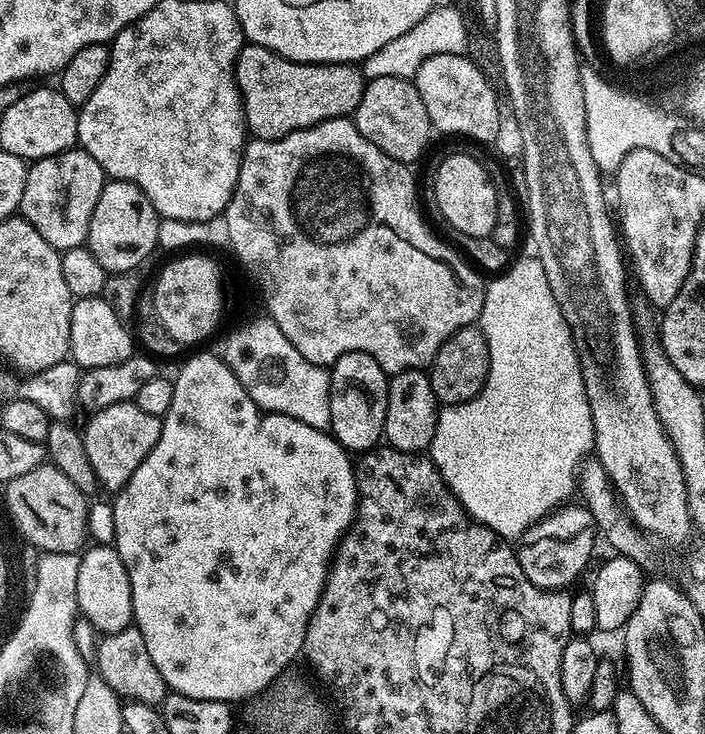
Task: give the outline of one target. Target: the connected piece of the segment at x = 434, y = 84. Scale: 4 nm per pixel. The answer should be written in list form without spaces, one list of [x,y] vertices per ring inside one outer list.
[[[434,54],[434,58],[426,58],[426,62],[418,66],[414,83],[437,133],[453,132],[488,144],[500,132],[500,104],[479,66],[468,59],[467,55]]]

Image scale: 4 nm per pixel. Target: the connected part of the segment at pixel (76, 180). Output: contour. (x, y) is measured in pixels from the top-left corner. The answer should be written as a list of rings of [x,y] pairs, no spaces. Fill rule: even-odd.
[[[74,147],[66,152],[31,161],[27,167],[19,215],[60,252],[85,247],[90,218],[94,214],[94,206],[98,206],[98,198],[106,183],[102,166],[98,166],[90,154]]]

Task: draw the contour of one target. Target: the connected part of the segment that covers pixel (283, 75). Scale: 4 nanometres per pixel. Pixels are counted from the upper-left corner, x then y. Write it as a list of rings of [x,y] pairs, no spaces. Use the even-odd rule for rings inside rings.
[[[245,43],[236,59],[244,122],[257,140],[277,140],[324,120],[351,117],[362,102],[365,83],[366,77],[356,64],[299,64],[257,44]]]

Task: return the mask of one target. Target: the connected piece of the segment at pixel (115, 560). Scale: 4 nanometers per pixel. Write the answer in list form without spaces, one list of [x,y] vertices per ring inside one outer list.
[[[96,544],[83,549],[78,566],[76,607],[79,615],[100,634],[117,632],[133,623],[130,578],[115,547]]]

